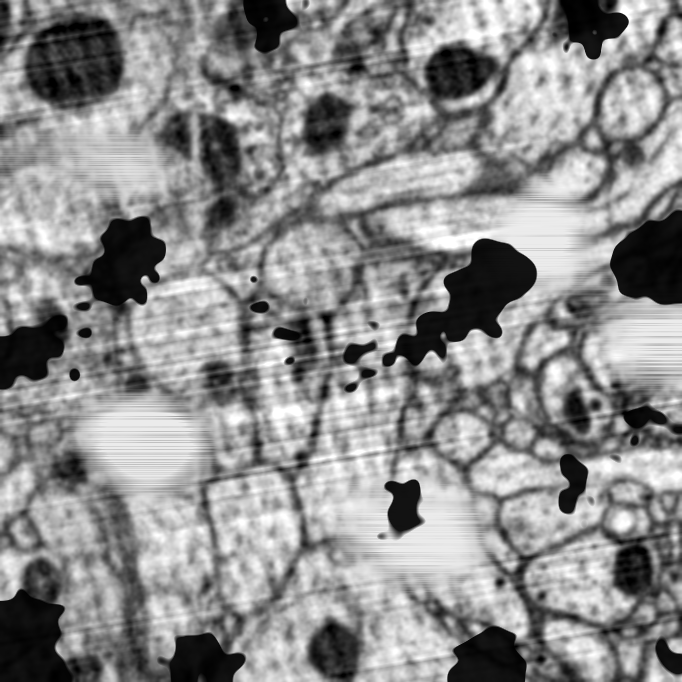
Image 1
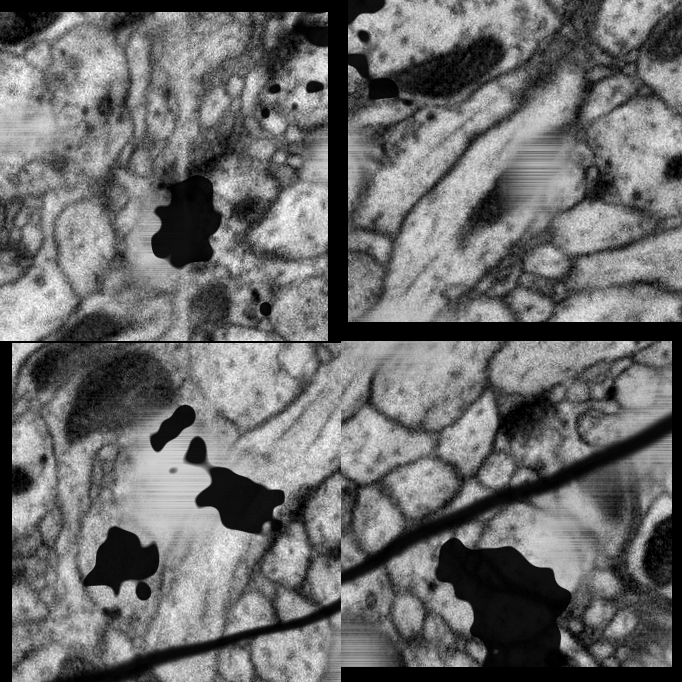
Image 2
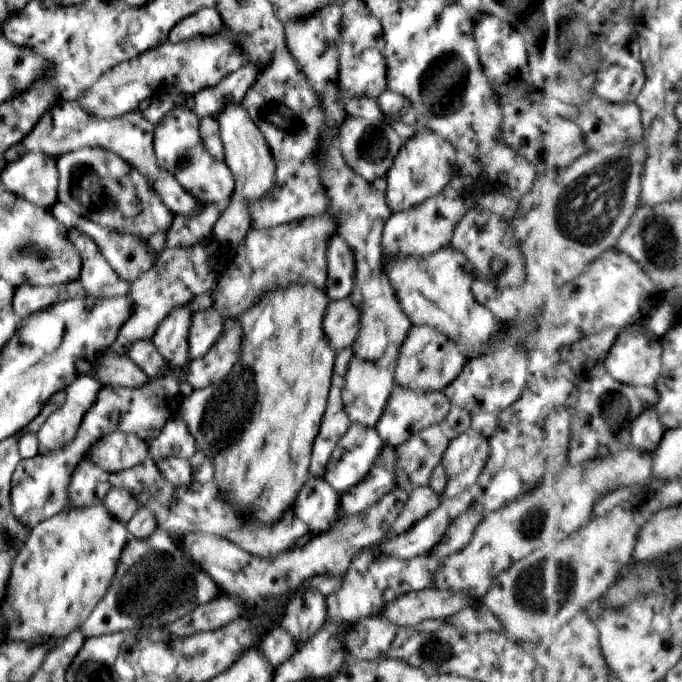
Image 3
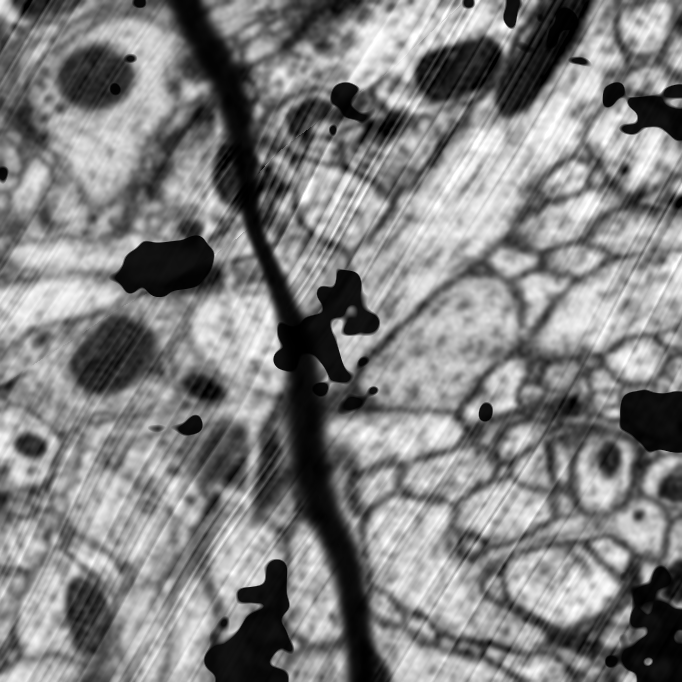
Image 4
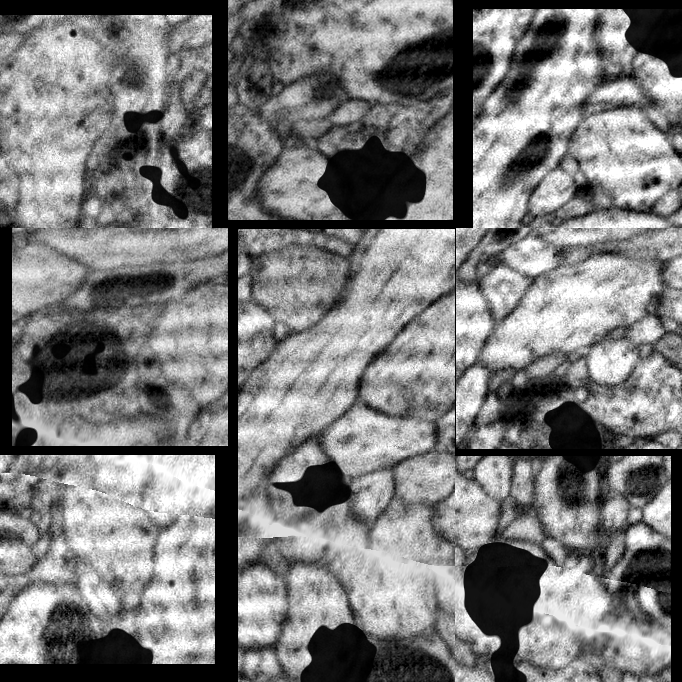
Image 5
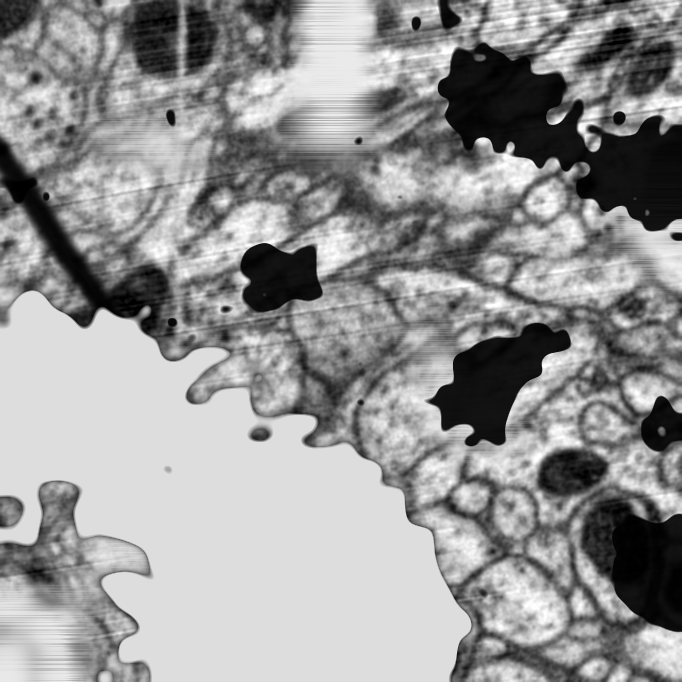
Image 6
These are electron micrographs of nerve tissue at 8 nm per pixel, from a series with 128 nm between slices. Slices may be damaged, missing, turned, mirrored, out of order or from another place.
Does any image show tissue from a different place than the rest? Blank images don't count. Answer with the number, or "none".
3

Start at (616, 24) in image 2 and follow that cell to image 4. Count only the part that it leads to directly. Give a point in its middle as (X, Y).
(646, 28)

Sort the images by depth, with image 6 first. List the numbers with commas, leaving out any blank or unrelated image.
6, 2, 5, 4, 1

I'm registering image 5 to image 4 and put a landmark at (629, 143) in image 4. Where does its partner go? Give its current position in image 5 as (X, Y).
(618, 152)

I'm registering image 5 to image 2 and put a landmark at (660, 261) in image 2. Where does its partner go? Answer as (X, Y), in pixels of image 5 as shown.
(621, 246)

